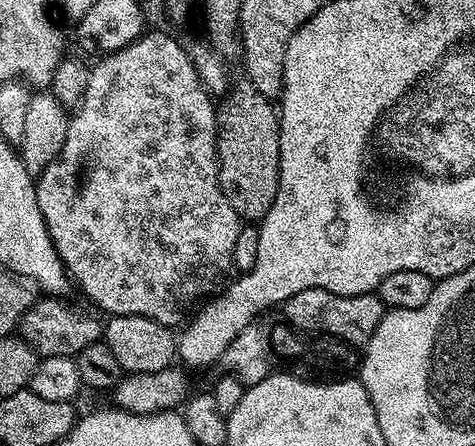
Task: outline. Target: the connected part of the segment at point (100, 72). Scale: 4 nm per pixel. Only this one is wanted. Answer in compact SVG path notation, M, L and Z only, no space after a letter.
M145 33L117 54L101 57L97 62L100 63L91 67L86 92L80 97L79 106L68 119L66 144L62 144L62 152L58 152L54 161L35 179L38 208L42 212L42 220L46 224L50 240L68 270L69 279L75 285L76 282L80 285L81 292L98 309L105 310L105 315L108 316L146 316L172 328L175 327L175 322L183 323L197 303L215 295L225 285L229 277L228 269L231 271L236 261L236 245L242 220L238 212L230 208L230 200L226 200L220 187L222 159L218 153L218 110L214 102L212 106L213 95L200 80L197 63L192 63L183 44L168 34Z

